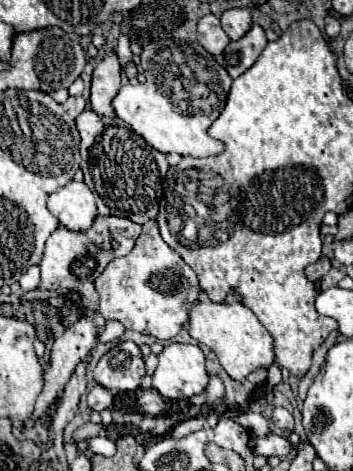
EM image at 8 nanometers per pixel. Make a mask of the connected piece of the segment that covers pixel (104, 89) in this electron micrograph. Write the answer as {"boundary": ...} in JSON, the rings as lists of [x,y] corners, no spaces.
{"boundary":[[[114,53],[106,55],[94,69],[92,77],[92,95],[90,95],[90,105],[92,109],[102,115],[102,117],[114,117],[114,107],[112,99],[120,91],[120,65]]]}

